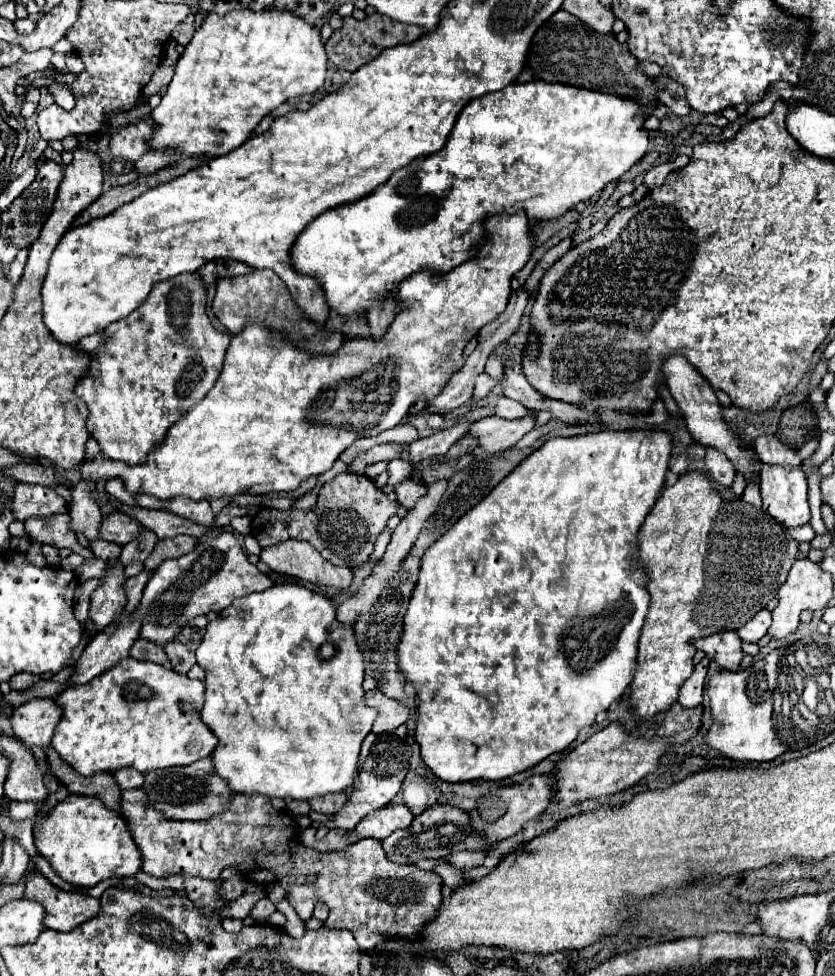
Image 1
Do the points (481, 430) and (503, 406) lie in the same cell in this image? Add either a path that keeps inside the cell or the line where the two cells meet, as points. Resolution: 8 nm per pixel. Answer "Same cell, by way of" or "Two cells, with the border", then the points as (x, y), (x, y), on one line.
Two cells, with the border (495, 414), (497, 416), (503, 417), (504, 419), (509, 420), (521, 419), (527, 416), (535, 415)

